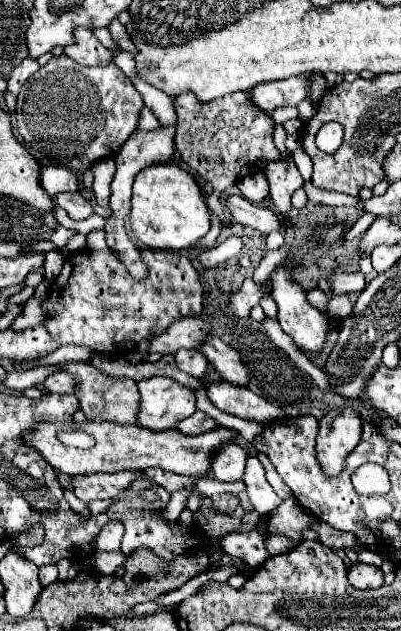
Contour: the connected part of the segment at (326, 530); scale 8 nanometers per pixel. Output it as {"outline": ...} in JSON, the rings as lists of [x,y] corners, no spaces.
{"outline":[[[313,523],[311,529],[317,533],[317,541],[319,541],[321,545],[333,549],[333,551],[341,551],[343,547],[351,547],[353,551],[359,551],[359,549],[355,547],[357,543],[353,541],[351,533],[343,533],[343,531],[339,531],[339,529],[331,529],[327,523]]]}

